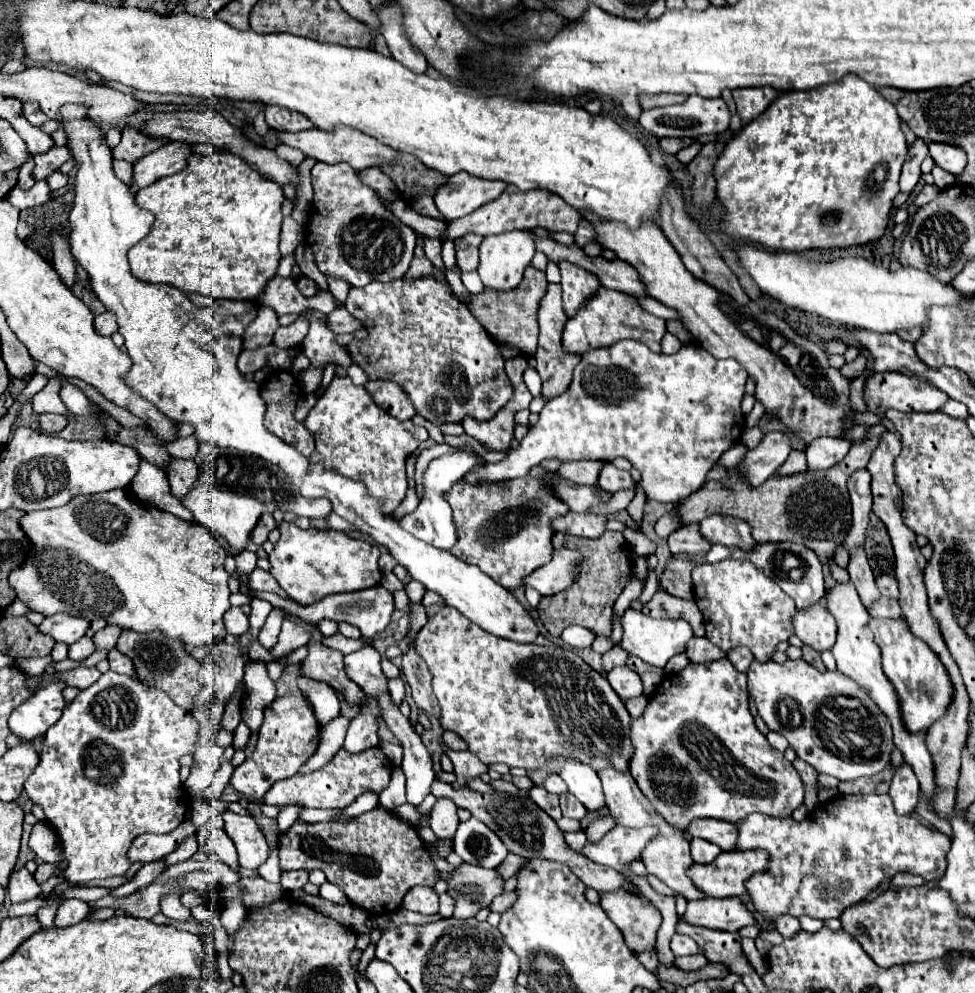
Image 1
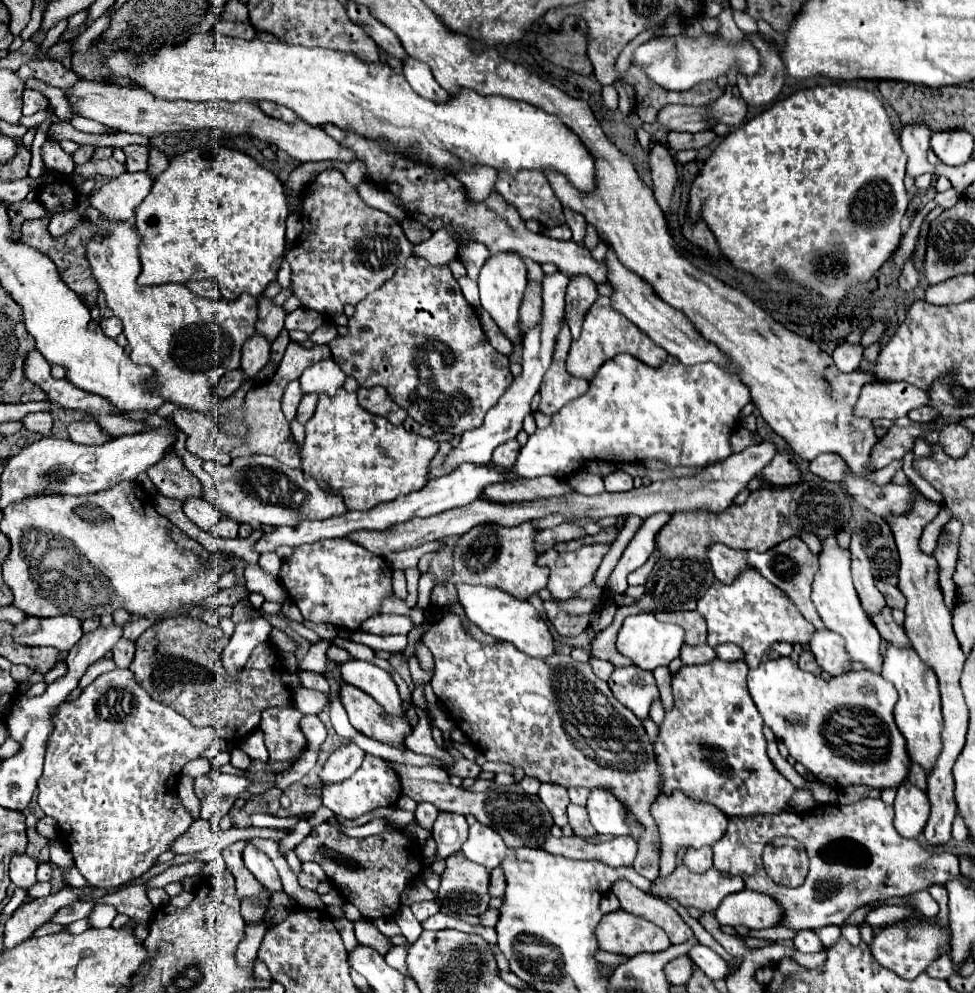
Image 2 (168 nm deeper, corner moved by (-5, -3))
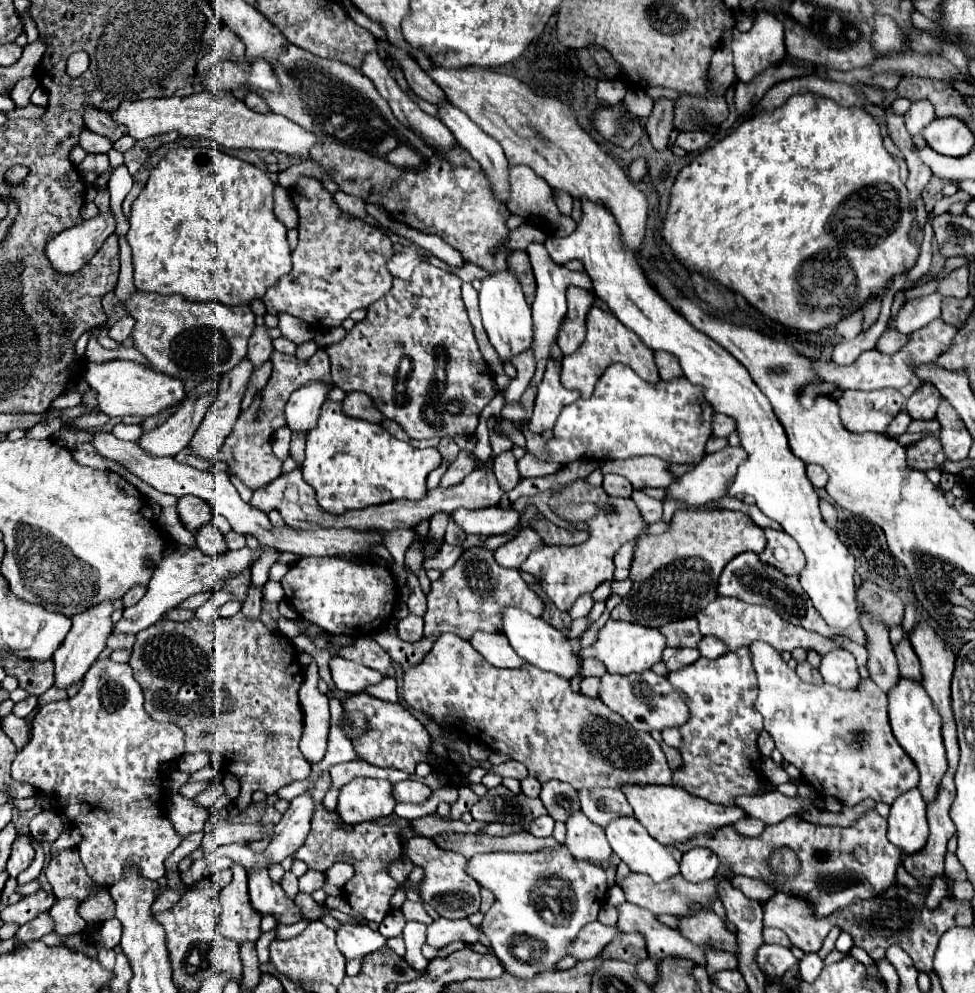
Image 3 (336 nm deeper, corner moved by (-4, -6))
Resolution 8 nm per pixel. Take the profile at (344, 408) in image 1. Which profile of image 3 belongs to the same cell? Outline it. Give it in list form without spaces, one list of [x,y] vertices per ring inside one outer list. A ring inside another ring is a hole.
[[[326,401],[320,411],[318,427],[306,439],[304,481],[314,487],[318,505],[332,515],[352,509],[380,505],[394,499],[422,499],[426,495],[426,477],[440,465],[440,453],[434,447],[414,449],[392,437],[382,425],[346,417],[338,401]]]

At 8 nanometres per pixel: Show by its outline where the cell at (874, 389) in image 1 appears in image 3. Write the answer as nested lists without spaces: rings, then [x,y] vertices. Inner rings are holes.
[[[896,389],[844,391],[836,397],[842,425],[854,433],[884,433],[890,421],[900,413],[904,397]]]

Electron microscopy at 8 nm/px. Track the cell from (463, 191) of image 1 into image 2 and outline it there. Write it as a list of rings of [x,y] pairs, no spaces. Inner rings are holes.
[[[485,166],[485,168],[479,168],[479,170],[461,172],[461,174],[457,174],[457,178],[465,186],[467,200],[471,200],[471,202],[483,202],[495,190],[497,172],[493,168]]]

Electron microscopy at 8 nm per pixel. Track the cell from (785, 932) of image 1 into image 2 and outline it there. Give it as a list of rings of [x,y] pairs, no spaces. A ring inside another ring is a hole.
[[[799,930],[795,934],[793,942],[795,942],[795,948],[799,952],[819,952],[819,950],[823,950],[821,940],[811,930]]]

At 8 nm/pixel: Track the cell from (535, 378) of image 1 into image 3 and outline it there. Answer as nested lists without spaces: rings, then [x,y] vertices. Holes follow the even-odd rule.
[[[510,271],[492,273],[488,279],[482,281],[480,311],[482,311],[482,323],[484,323],[484,329],[488,333],[488,339],[490,339],[492,347],[496,349],[506,375],[514,379],[517,370],[512,365],[512,357],[530,347],[530,339],[534,337],[534,327],[532,327],[530,305],[524,299],[524,293],[522,293],[518,279]]]

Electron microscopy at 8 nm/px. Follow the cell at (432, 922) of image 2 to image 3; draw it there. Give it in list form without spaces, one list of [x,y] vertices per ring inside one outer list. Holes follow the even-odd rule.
[[[414,921],[412,923],[406,923],[402,937],[406,941],[406,955],[404,955],[406,963],[410,963],[410,967],[414,967],[418,971],[426,969],[430,961],[420,955],[420,949],[422,949],[424,939],[426,939],[426,925],[414,923]]]

